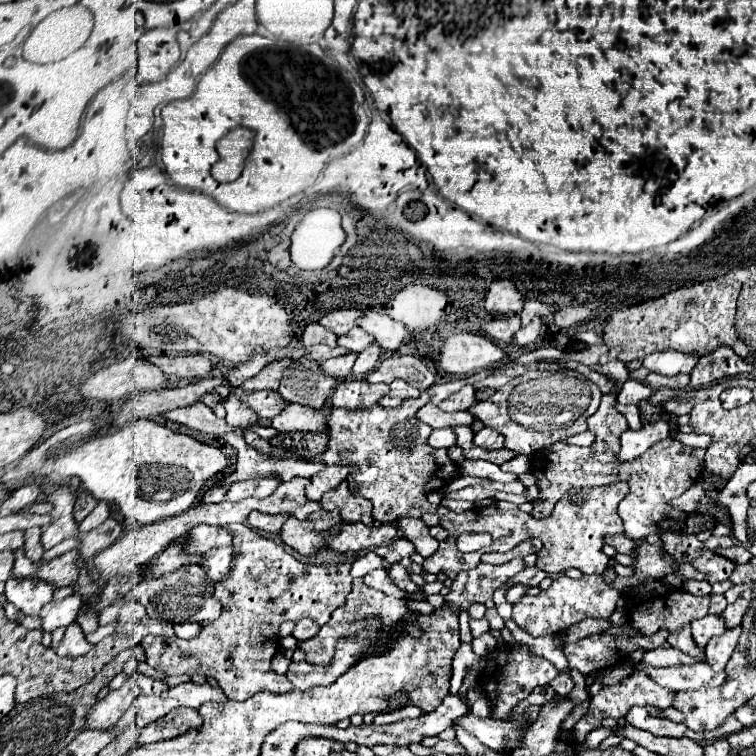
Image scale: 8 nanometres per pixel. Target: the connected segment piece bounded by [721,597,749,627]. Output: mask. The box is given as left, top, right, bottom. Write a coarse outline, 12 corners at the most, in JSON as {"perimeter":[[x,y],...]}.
{"perimeter":[[743,597],[721,613],[727,627],[741,625],[749,603]]}

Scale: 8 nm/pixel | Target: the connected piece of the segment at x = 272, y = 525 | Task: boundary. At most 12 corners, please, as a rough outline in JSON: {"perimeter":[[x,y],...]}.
{"perimeter":[[249,513],[247,523],[255,529],[277,533],[285,523],[281,515]]}

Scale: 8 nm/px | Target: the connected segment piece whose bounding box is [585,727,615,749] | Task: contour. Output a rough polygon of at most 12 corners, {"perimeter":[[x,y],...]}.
{"perimeter":[[613,727],[593,729],[585,737],[589,749],[599,747],[599,743],[613,735]]}

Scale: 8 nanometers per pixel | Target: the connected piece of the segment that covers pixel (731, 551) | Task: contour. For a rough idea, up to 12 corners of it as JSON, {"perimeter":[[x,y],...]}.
{"perimeter":[[743,545],[719,551],[735,563],[747,563],[751,559]]}

